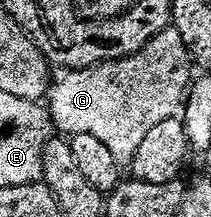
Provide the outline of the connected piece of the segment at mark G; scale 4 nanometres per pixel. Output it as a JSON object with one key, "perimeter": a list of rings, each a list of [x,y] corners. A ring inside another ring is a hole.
{"perimeter":[[[168,27],[130,57],[103,61],[90,69],[56,68],[50,74],[45,98],[54,128],[63,135],[93,135],[113,151],[116,161],[130,162],[149,127],[176,112],[189,81],[187,60],[189,54],[181,35],[174,27]]]}

